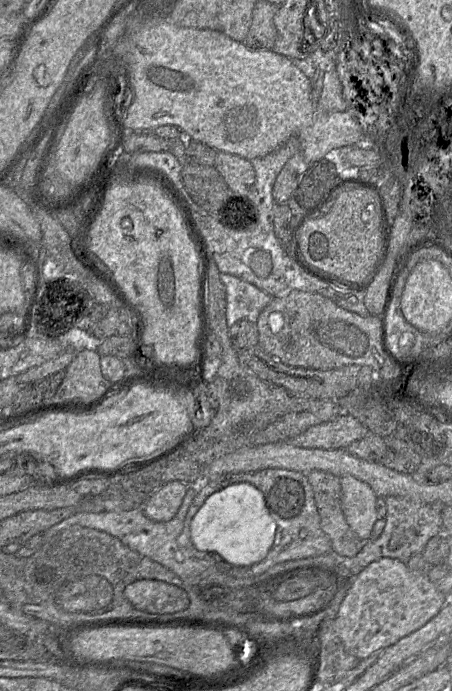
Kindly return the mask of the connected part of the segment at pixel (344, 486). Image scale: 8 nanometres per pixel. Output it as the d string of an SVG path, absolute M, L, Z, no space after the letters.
M346 475L341 479L342 509L348 525L362 541L369 541L378 519L378 497L365 482Z

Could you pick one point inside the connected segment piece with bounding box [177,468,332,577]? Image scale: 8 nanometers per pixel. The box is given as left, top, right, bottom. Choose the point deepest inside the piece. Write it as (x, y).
(289, 497)

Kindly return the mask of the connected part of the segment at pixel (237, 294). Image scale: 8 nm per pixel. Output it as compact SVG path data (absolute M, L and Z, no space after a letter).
M220 273L220 280L226 288L228 327L242 319L257 322L259 314L273 297L255 285L230 274Z

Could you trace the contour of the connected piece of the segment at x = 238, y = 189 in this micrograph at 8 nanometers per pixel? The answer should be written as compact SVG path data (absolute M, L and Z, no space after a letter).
M217 152L214 167L234 195L248 196L256 180L256 173L250 160L236 154Z

